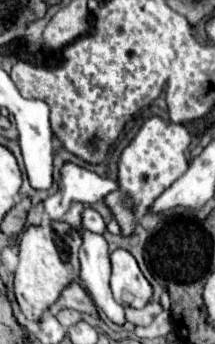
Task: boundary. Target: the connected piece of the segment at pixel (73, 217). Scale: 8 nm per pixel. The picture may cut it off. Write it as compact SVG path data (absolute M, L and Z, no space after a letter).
M80 202L72 204L68 208L68 212L64 214L64 222L74 228L80 238L82 238L82 246L80 246L80 278L84 280L84 286L88 288L88 292L92 294L94 302L98 304L98 308L116 324L122 324L124 322L124 306L120 306L114 298L112 298L112 292L110 292L110 286L108 286L108 280L110 280L110 252L108 252L108 242L104 240L104 236L100 234L94 234L90 230L84 228L82 224L82 212L84 212L84 206Z

